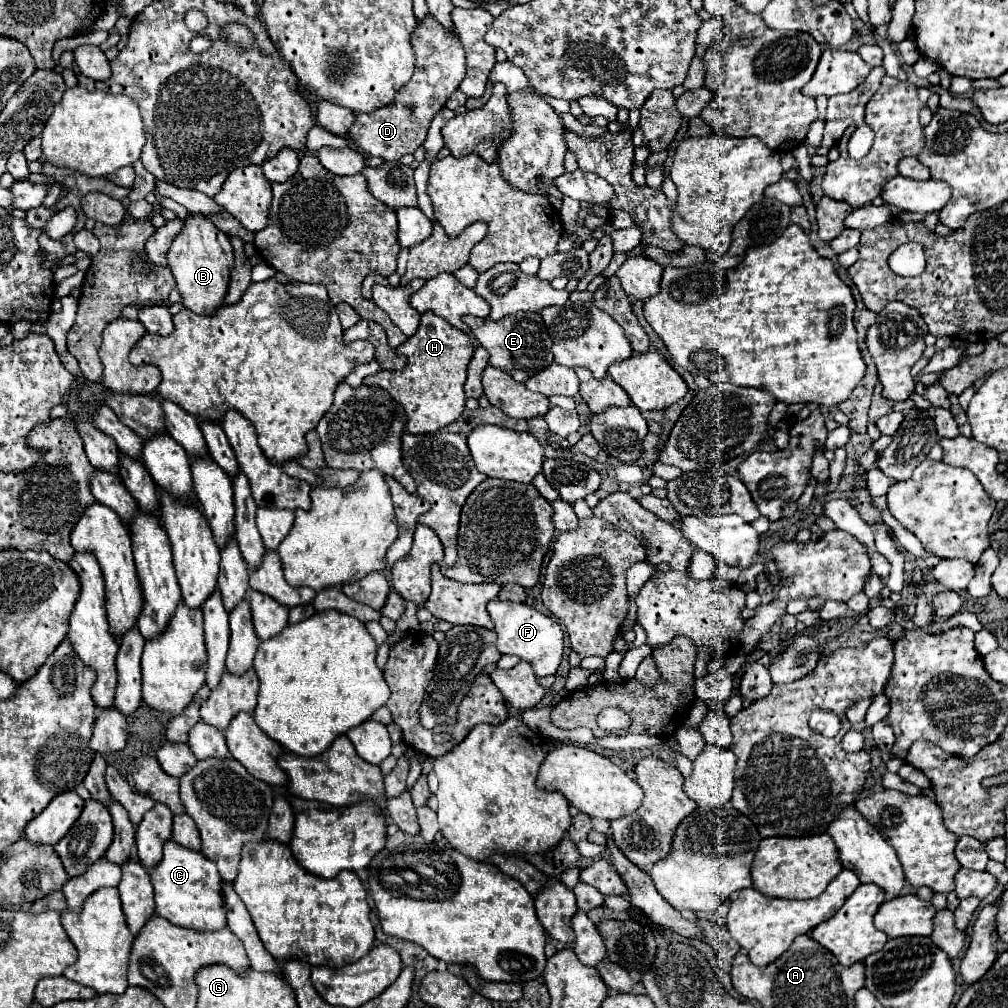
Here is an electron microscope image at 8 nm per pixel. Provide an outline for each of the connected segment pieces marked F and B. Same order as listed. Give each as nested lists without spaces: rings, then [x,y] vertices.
[[[494,599],[488,603],[488,613],[494,621],[494,631],[498,635],[496,647],[500,653],[518,655],[520,659],[530,661],[536,677],[556,673],[562,659],[562,651],[564,651],[564,633],[554,619],[536,611],[534,607],[528,607],[526,603],[500,601],[500,599]]]
[[[190,213],[184,219],[182,233],[174,237],[166,257],[172,269],[172,275],[176,279],[176,285],[182,293],[184,307],[188,307],[194,313],[208,313],[208,315],[214,313],[214,309],[222,305],[222,299],[226,295],[228,275],[234,261],[228,235],[224,235],[206,215]]]

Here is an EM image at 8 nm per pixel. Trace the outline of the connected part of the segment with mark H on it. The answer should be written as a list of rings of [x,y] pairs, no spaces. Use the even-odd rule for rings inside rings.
[[[424,313],[414,337],[408,337],[396,353],[408,359],[406,367],[400,371],[380,369],[378,373],[366,377],[366,383],[386,389],[398,403],[404,405],[408,415],[406,431],[434,433],[456,421],[464,411],[466,369],[474,353],[470,335],[452,327],[448,321],[442,321],[442,317],[434,313]]]

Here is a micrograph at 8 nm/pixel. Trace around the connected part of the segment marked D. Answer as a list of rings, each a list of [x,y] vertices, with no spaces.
[[[426,15],[418,21],[410,43],[416,53],[412,79],[396,93],[390,105],[378,107],[374,113],[358,113],[348,133],[352,145],[362,149],[366,155],[380,157],[384,161],[400,161],[402,155],[414,153],[424,143],[432,117],[458,89],[466,73],[466,55],[460,37],[454,31],[444,29],[444,25],[438,25],[434,17]]]

